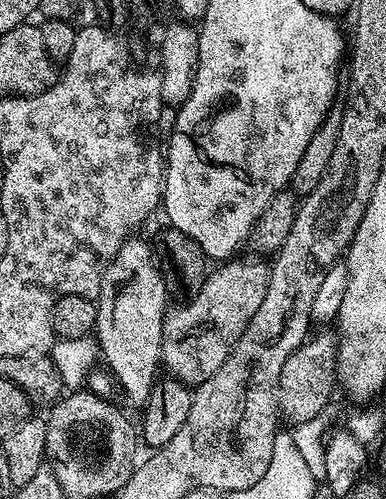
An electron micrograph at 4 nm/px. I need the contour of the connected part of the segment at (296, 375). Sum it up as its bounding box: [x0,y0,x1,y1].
[278,330,340,424]

